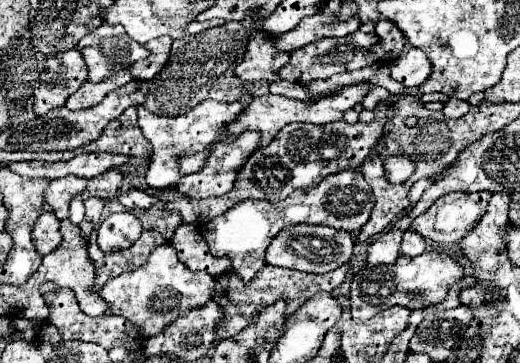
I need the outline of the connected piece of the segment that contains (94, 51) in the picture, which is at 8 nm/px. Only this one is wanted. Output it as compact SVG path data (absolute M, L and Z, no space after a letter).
M106 22L86 34L76 48L84 56L90 82L100 82L118 70L126 70L148 54L148 50L134 42L120 24L110 26Z

